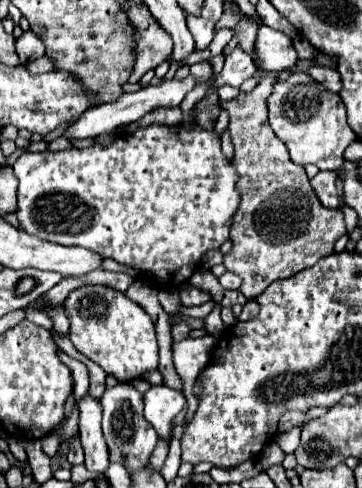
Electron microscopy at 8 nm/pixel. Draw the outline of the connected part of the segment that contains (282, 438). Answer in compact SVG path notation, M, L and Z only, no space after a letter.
M294 427L288 433L276 433L276 443L280 445L280 449L284 449L284 453L292 453L298 447L300 441L300 427Z

